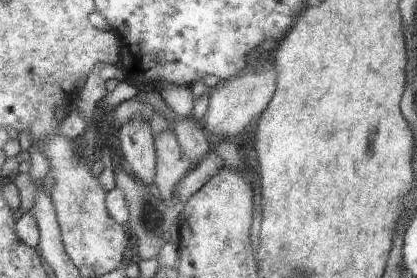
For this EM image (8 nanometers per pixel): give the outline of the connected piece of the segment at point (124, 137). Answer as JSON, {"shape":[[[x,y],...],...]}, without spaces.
{"shape":[[[139,117],[124,122],[116,143],[120,144],[123,158],[127,160],[133,176],[147,186],[149,183],[153,185],[157,159],[149,123]]]}

